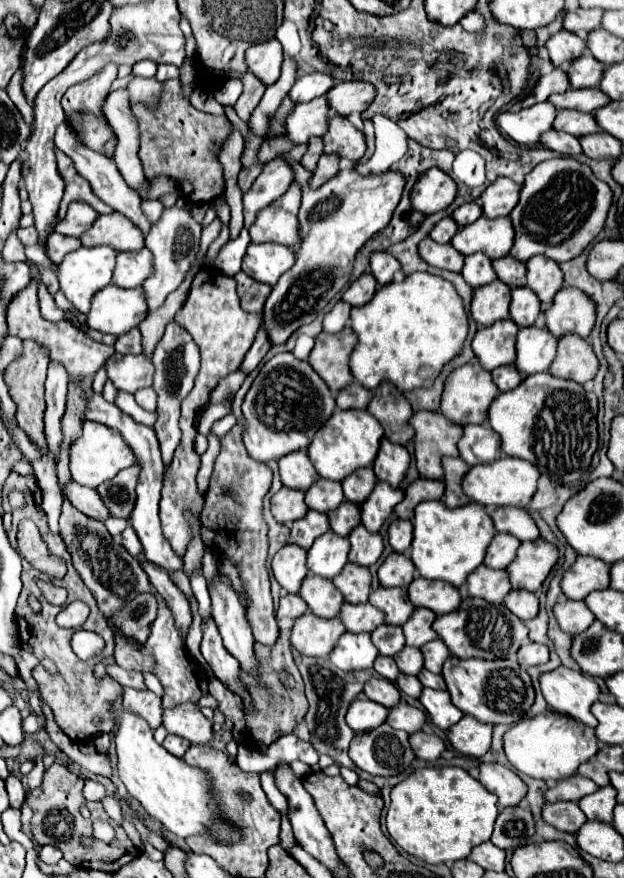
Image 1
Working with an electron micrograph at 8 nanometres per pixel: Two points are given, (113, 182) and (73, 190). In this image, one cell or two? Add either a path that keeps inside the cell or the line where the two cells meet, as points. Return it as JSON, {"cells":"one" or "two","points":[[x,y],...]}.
{"cells":"two","points":[[55,149],[61,150],[66,156],[71,158],[78,174],[90,183],[92,192],[115,211]]}

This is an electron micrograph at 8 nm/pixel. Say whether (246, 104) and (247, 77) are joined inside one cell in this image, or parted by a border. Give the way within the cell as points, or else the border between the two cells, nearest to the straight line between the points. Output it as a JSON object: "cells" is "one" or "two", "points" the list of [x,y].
{"cells":"one","points":[[249,91]]}

